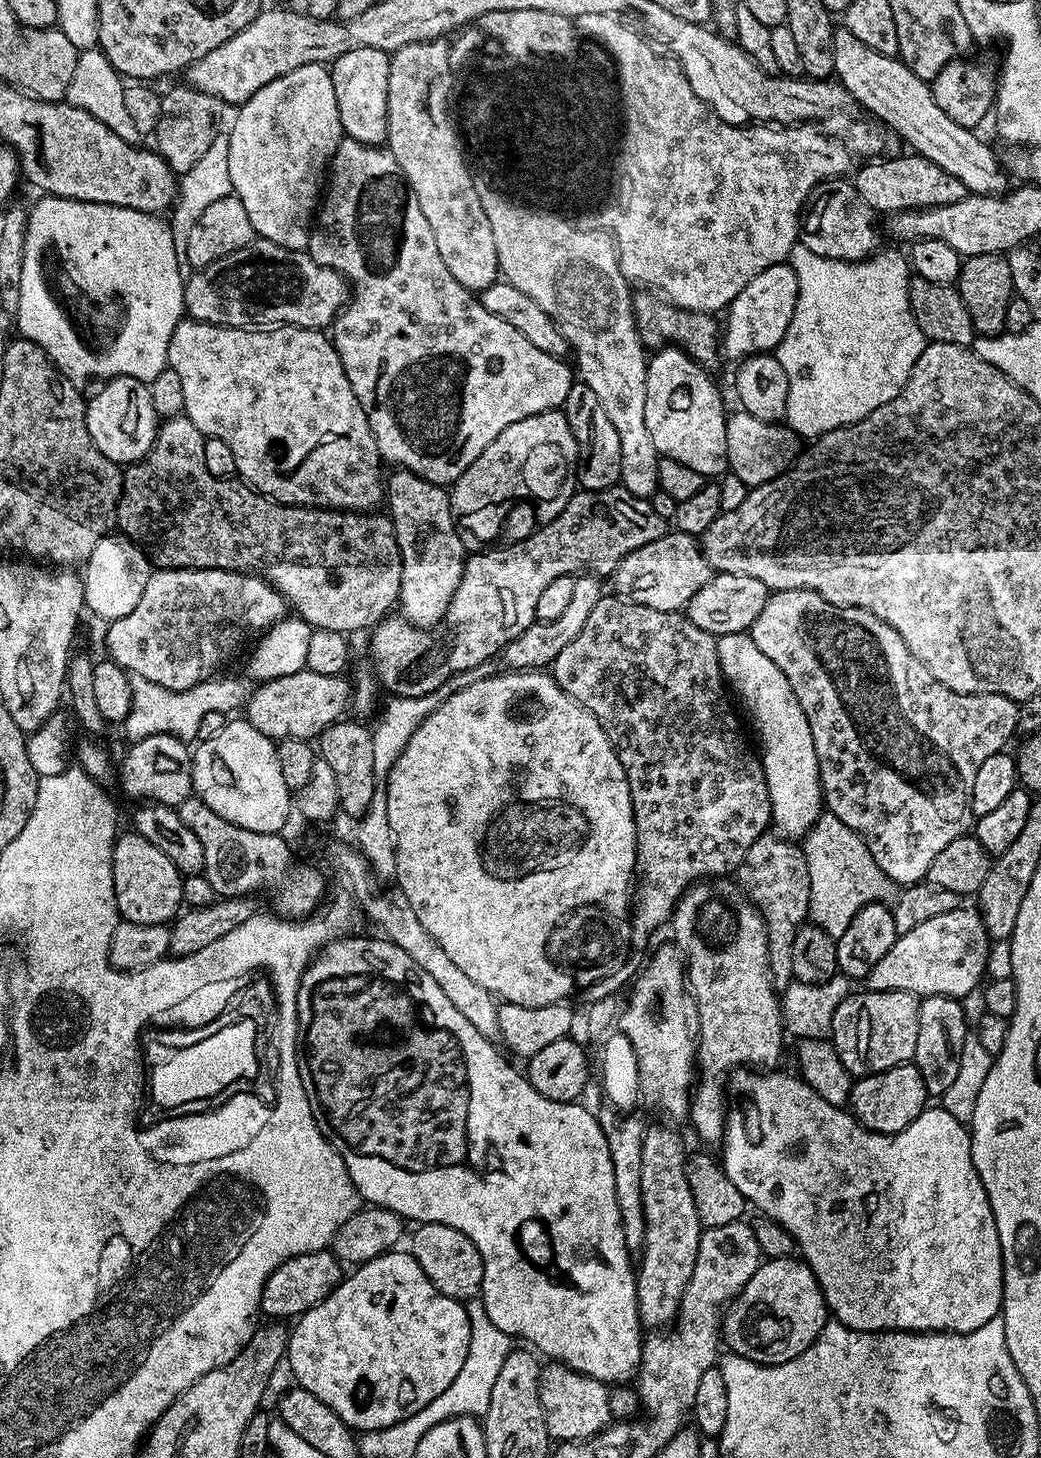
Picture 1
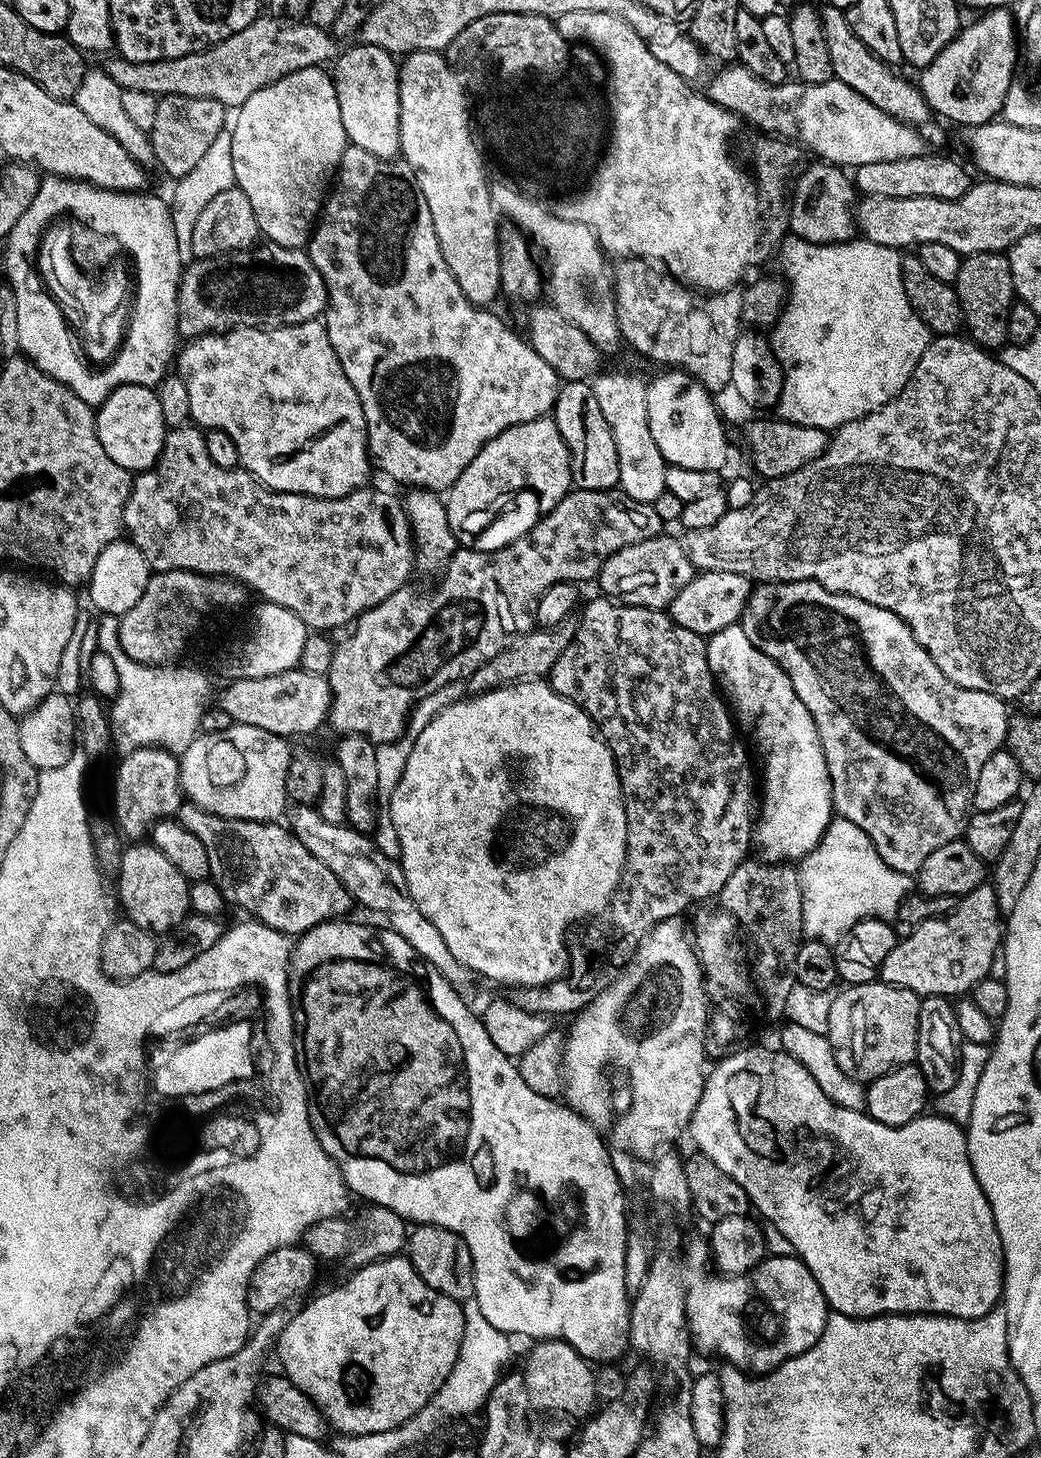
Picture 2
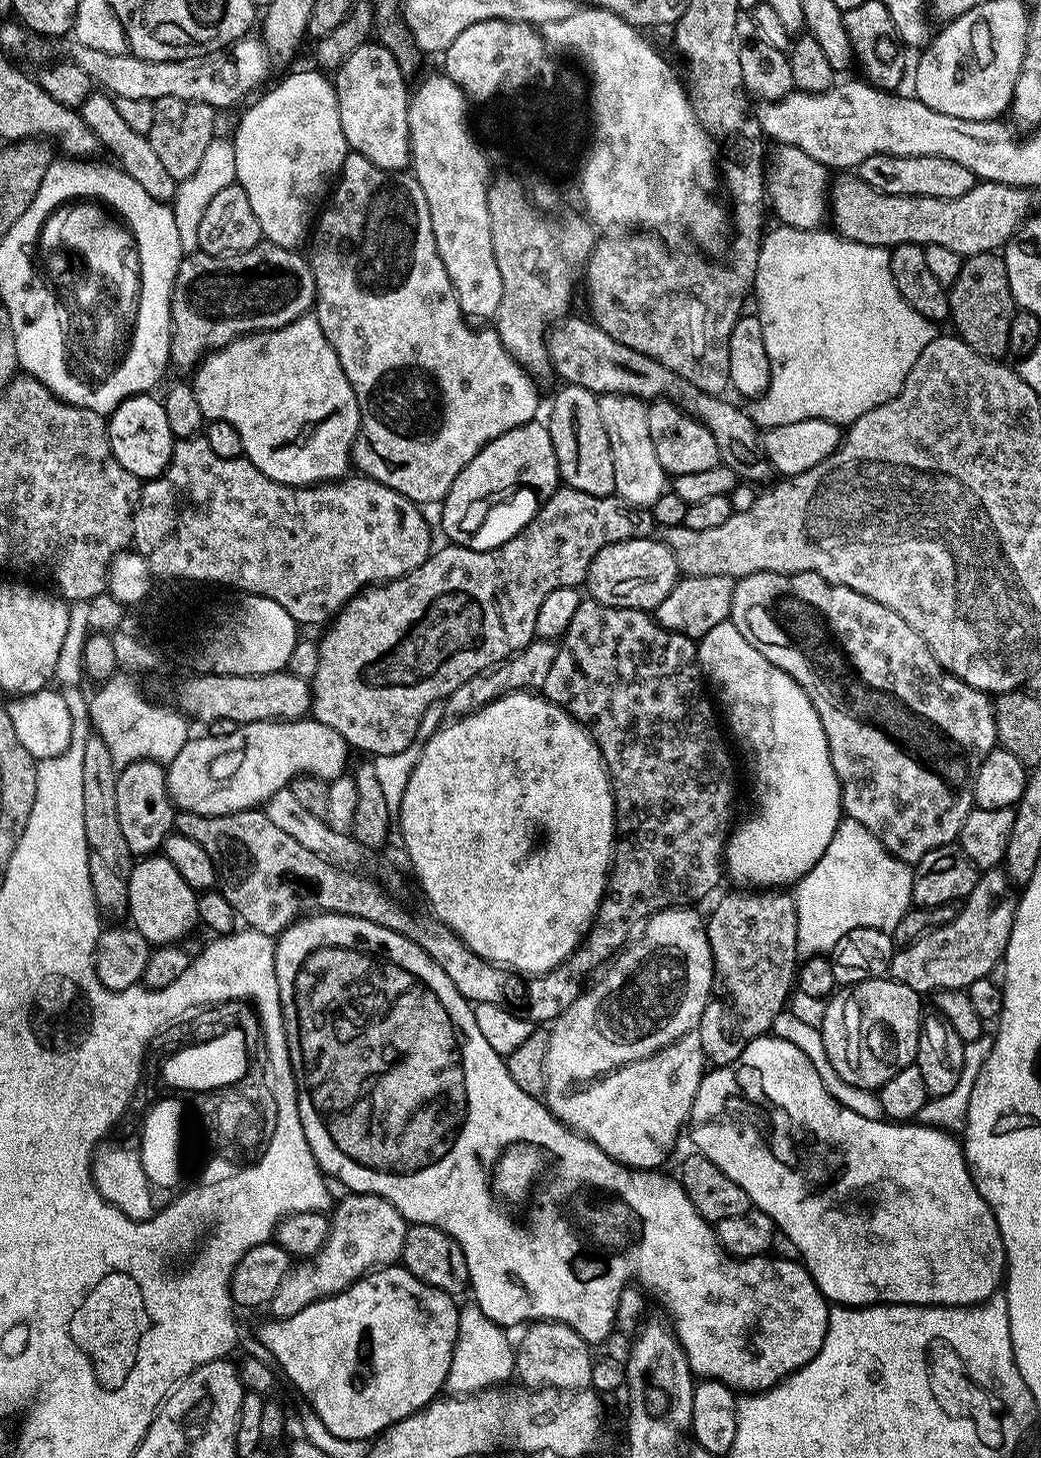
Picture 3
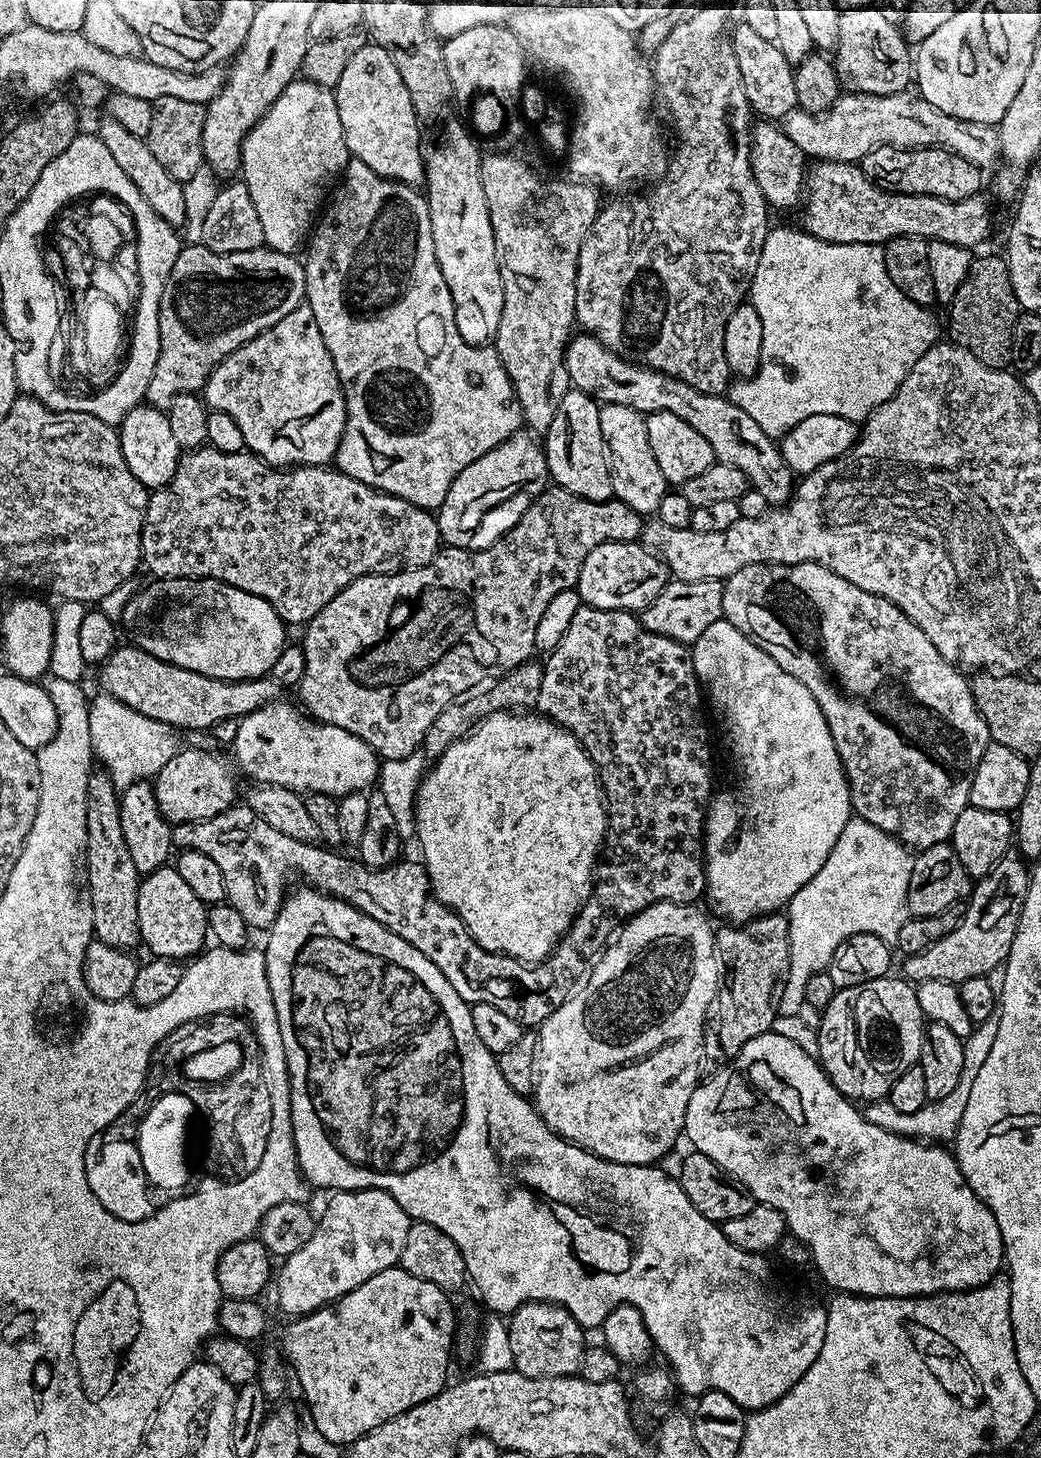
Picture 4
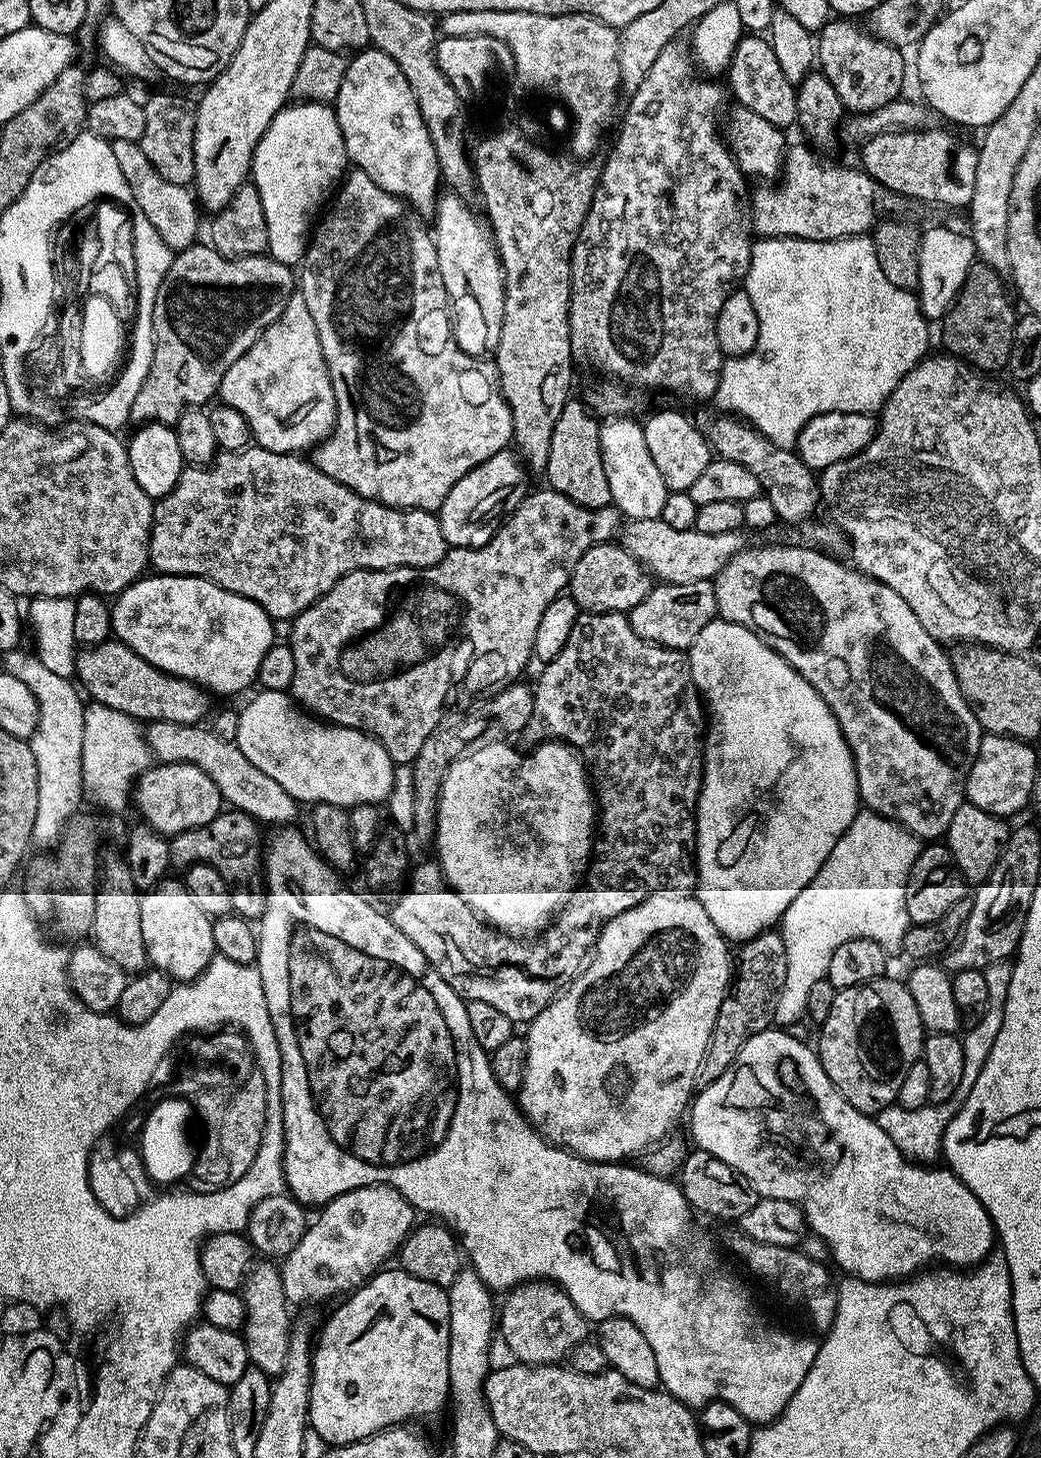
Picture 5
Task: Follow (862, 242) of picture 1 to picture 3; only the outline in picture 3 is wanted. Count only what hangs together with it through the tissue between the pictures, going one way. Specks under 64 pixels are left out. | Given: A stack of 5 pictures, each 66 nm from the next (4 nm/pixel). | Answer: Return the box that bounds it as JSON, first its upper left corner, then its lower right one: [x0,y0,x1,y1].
[766,145,830,230]

